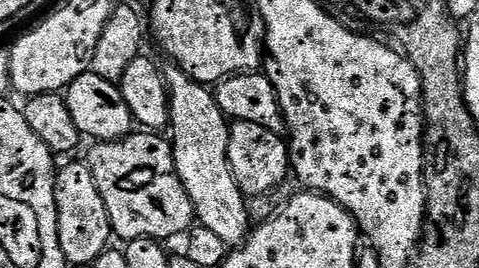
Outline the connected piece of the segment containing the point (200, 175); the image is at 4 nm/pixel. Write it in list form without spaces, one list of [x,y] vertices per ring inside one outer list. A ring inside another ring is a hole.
[[[170,65],[167,68],[164,71],[164,78],[166,90],[170,93],[168,138],[174,148],[174,168],[192,201],[195,220],[204,229],[212,229],[212,233],[218,234],[220,241],[224,241],[227,248],[237,248],[246,242],[246,236],[252,230],[252,222],[250,223],[250,211],[246,208],[247,196],[243,195],[242,190],[236,185],[228,161],[230,123],[220,109],[220,105],[216,105],[213,90],[209,86],[196,82],[191,75],[184,74],[179,67]]]

